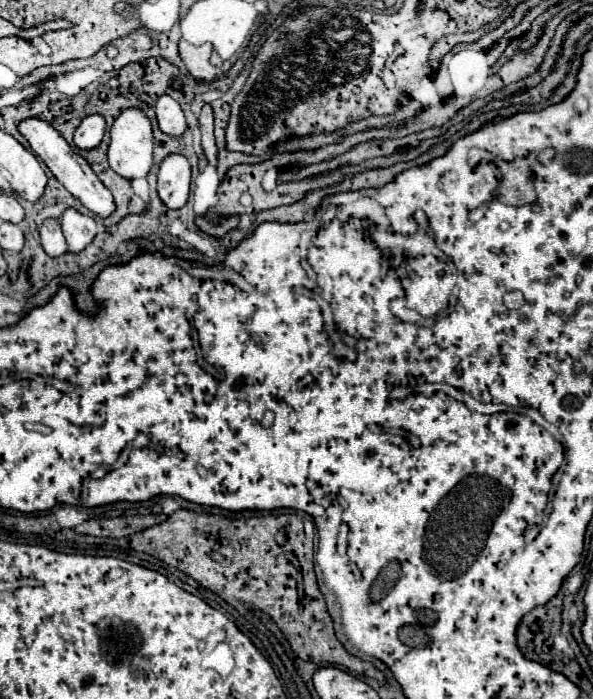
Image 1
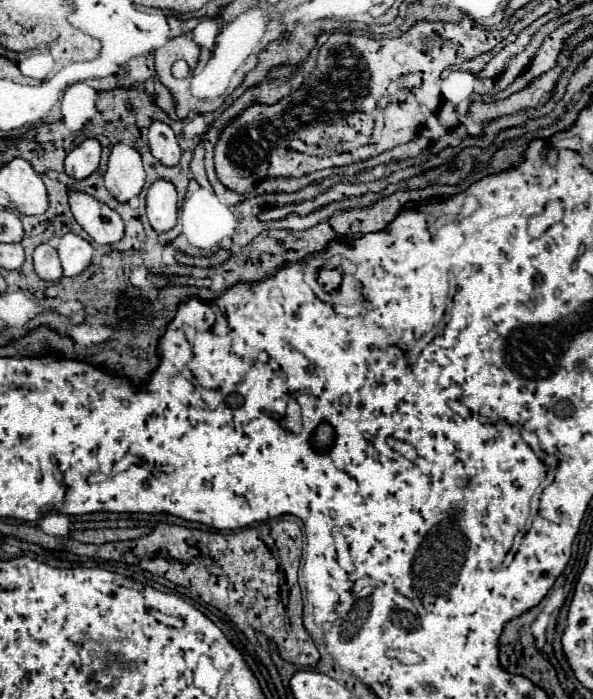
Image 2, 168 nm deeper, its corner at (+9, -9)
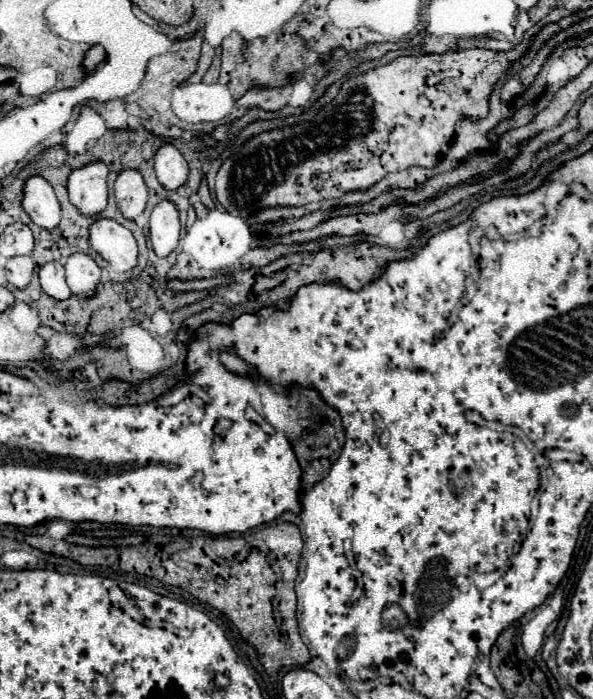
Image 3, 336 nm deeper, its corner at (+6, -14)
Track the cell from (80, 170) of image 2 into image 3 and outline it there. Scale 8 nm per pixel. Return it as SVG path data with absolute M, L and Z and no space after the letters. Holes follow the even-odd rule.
M89 164L71 172L67 190L71 204L85 216L99 216L107 208L107 166Z

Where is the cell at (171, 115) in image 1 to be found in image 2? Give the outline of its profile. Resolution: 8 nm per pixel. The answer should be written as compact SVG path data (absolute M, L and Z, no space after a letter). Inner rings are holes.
M152 121L148 129L148 145L156 159L160 159L164 165L178 165L180 161L180 147L178 139L170 125L162 121Z

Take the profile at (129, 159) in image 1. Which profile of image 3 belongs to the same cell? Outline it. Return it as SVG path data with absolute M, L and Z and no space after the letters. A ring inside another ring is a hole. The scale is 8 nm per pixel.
M121 172L115 180L115 200L121 214L127 220L135 220L143 214L147 204L147 186L139 172Z

